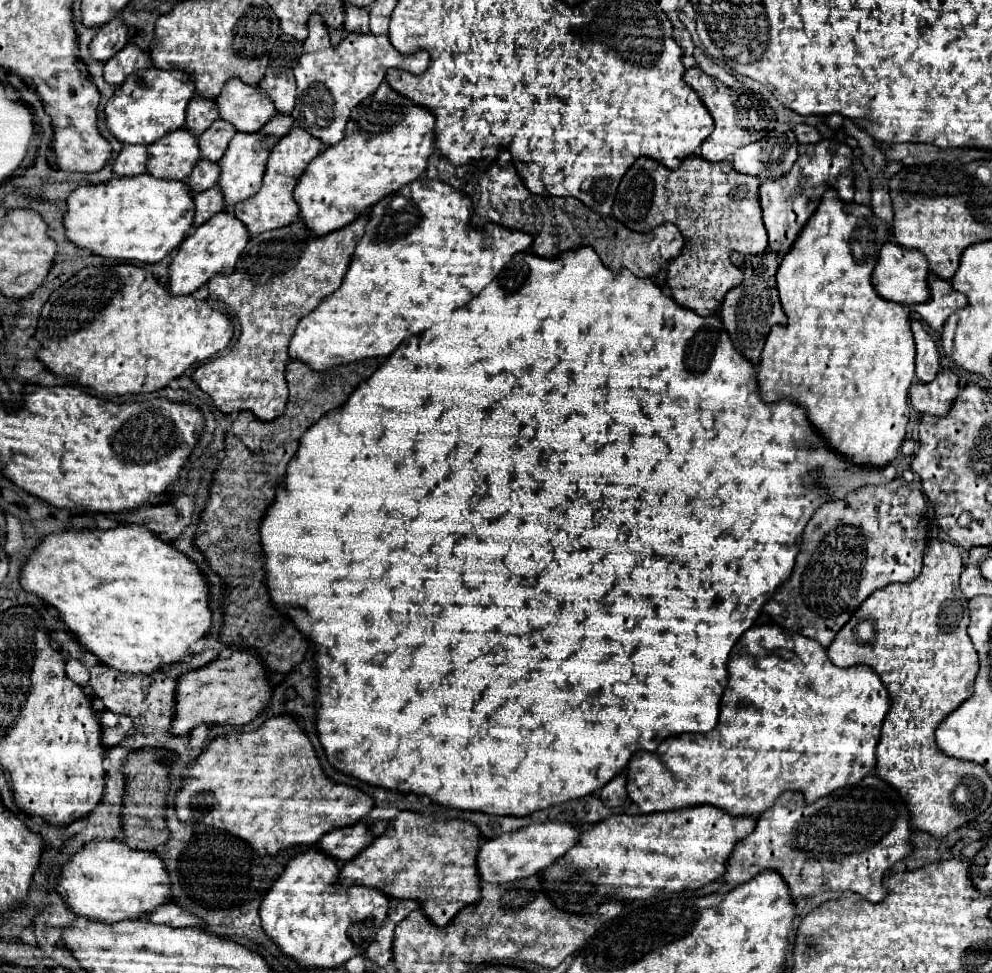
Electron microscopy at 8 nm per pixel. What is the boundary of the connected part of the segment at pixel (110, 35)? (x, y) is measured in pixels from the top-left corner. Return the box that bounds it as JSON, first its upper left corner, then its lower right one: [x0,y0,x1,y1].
[89,17,127,63]

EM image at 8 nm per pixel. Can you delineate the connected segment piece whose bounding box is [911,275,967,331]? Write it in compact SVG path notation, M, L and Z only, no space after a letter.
M929 275L927 283L929 283L929 291L931 291L929 299L927 299L925 303L917 305L917 307L911 307L911 309L913 309L931 329L941 331L945 319L947 319L951 313L963 309L963 307L967 305L967 299L965 299L965 295L961 295L959 291L955 291L949 281L939 279L937 275Z

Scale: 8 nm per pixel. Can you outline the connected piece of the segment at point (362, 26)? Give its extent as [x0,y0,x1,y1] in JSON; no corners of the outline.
[345,7,369,35]

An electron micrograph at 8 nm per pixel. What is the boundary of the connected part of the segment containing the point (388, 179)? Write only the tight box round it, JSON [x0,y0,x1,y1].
[293,83,433,235]

